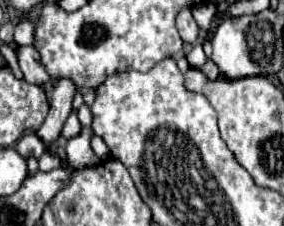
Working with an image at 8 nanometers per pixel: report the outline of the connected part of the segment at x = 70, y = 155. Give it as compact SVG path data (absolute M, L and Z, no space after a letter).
M83 105L79 111L79 121L83 125L83 131L81 135L77 135L75 139L69 139L67 145L65 145L65 153L67 153L67 163L75 169L79 167L93 167L99 163L99 157L93 153L91 145L89 145L89 139L93 135L91 131L91 111L87 105Z

